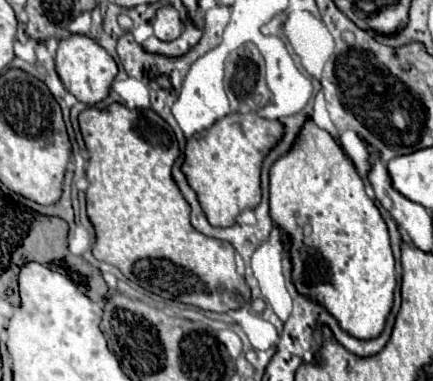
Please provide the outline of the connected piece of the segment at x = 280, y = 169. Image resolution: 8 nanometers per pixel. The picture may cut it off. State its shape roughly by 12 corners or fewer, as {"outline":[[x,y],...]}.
{"outline":[[306,119],[270,169],[292,281],[380,335],[388,229],[338,141]]}

